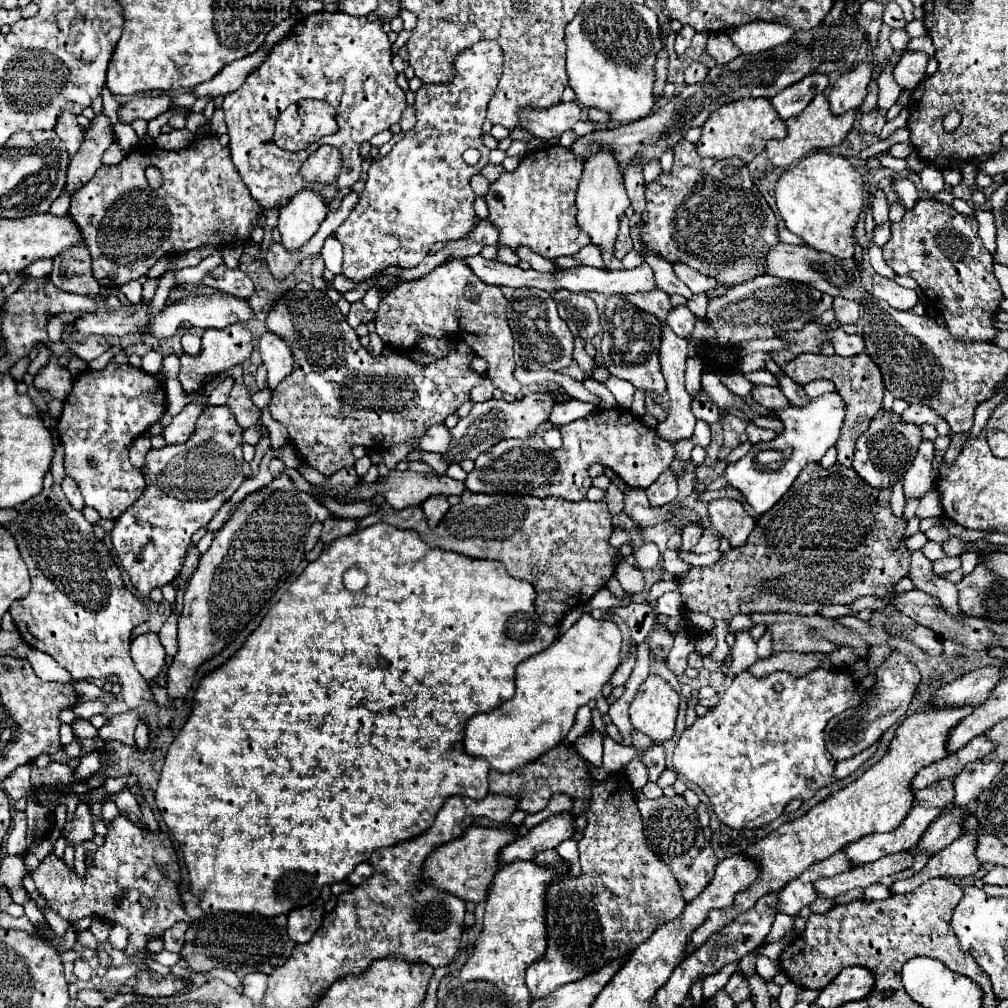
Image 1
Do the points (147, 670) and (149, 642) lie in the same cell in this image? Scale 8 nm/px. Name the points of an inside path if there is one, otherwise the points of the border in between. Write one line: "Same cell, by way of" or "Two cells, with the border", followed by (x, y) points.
Same cell, by way of (146, 656)

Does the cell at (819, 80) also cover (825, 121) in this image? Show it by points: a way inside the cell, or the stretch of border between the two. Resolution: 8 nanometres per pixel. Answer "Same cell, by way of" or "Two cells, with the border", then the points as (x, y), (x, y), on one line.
Two cells, with the border (785, 121), (799, 116), (809, 104), (812, 104), (815, 96), (823, 94)

